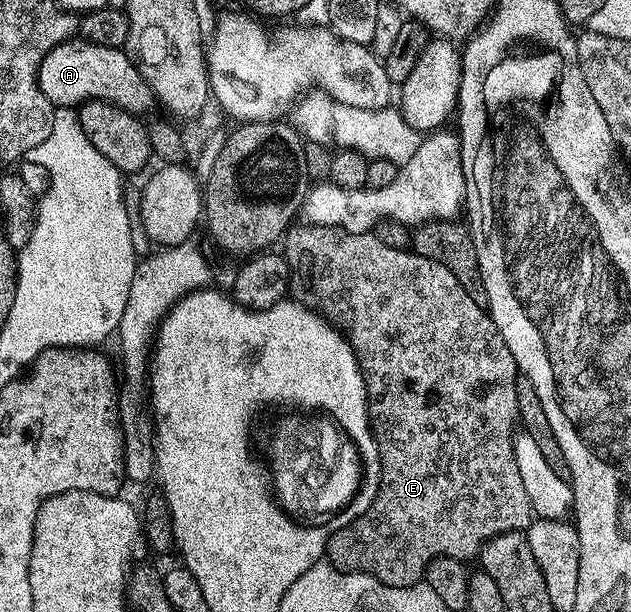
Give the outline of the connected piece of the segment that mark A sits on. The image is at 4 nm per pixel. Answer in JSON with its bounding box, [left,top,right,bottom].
[40,40,154,116]

